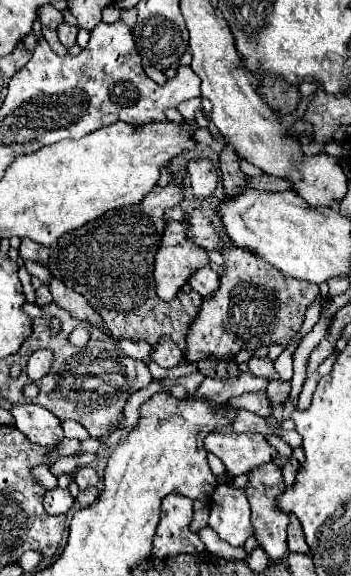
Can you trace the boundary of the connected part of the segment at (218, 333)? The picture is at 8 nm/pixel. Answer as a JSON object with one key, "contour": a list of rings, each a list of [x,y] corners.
{"contour":[[[227,242],[221,254],[225,266],[219,272],[219,288],[203,298],[199,314],[187,330],[187,350],[183,354],[187,362],[205,360],[207,356],[223,360],[237,356],[239,350],[257,350],[273,342],[287,346],[297,336],[307,306],[319,296],[317,284],[283,276],[269,262],[235,242]]]}

